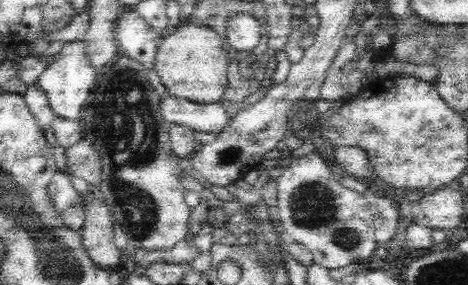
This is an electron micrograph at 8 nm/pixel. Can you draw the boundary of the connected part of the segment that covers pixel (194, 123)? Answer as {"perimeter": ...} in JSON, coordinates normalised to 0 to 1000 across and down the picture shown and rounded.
{"perimeter":[[[365,333],[342,340],[340,386],[361,442],[400,442],[415,467],[468,470],[494,414],[468,361],[423,368]]]}

